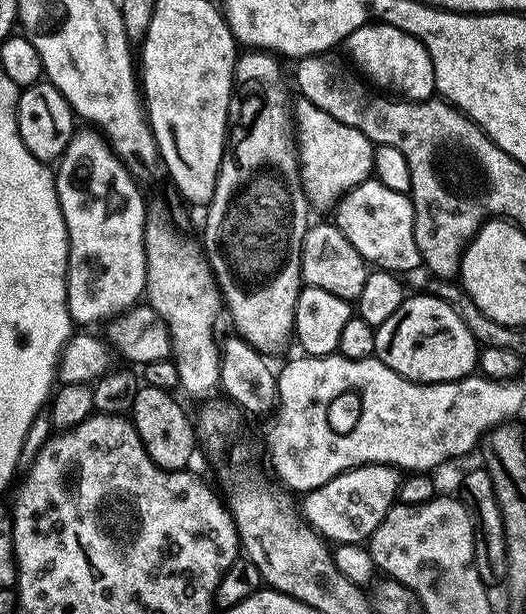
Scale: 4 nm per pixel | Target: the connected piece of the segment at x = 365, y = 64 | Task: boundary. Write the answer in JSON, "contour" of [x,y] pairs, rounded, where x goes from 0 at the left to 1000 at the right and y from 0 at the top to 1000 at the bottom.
{"contour":[[[700,37],[679,44],[679,50],[671,50],[671,57],[660,60],[658,80],[667,91],[665,104],[707,140],[722,147],[764,155],[778,164],[810,164],[827,151],[823,96],[816,96],[816,83],[791,60],[755,44],[719,37]]]}

